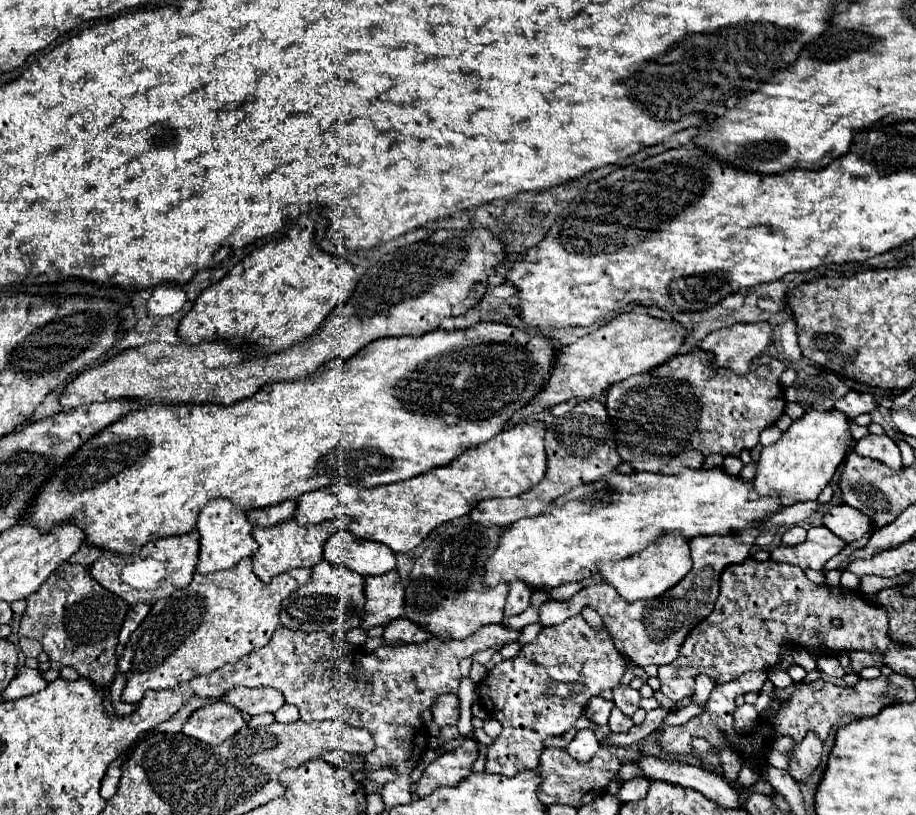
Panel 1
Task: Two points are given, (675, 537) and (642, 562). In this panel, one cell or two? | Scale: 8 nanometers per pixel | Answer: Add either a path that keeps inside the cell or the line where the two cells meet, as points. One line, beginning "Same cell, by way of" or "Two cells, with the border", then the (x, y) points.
Same cell, by way of (664, 556)

